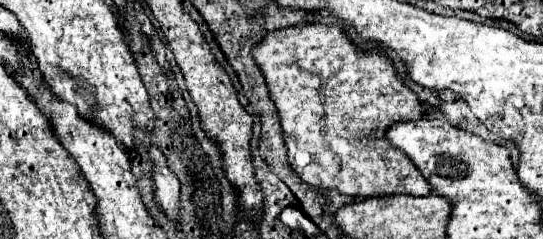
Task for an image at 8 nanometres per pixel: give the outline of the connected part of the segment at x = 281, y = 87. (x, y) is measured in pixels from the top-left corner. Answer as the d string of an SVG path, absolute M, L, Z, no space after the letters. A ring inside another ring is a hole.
M323 24L273 30L265 40L253 46L251 56L265 76L269 98L275 100L275 106L279 108L287 160L301 180L317 188L337 188L341 194L357 198L379 198L391 194L427 196L431 192L427 180L413 162L383 140L385 130L393 122L417 120L423 116L419 98L397 78L389 58L381 56L377 50L357 50L337 26Z

